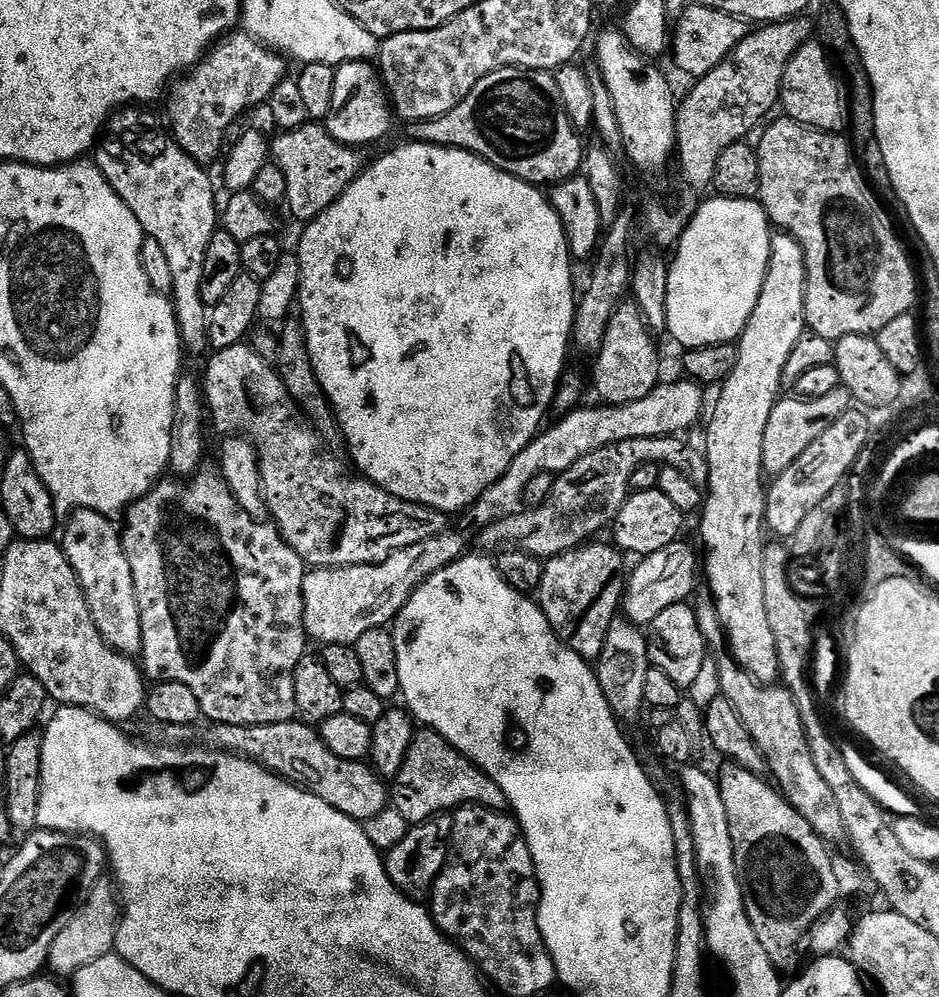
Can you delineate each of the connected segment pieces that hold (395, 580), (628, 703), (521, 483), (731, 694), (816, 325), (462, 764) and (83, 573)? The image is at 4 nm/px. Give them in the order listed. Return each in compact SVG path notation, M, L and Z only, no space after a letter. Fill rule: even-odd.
M445 530L414 546L394 550L381 564L355 564L341 568L317 568L305 571L304 630L317 645L355 645L366 630L391 625L406 606L414 590L438 570L450 566L465 555L468 540L460 532Z
M618 618L610 626L606 634L606 646L602 646L602 654L595 661L594 671L602 686L602 694L606 694L606 702L610 702L610 710L617 720L627 722L636 720L645 711L646 705L642 689L646 679L648 662L648 638L643 627L637 626L627 618Z
M680 378L677 384L667 384L667 382L657 384L650 394L646 394L646 398L638 398L638 402L599 406L600 408L581 406L575 412L559 417L553 428L545 427L536 439L527 444L518 454L518 458L510 462L506 474L502 474L502 478L498 478L494 486L487 488L472 503L470 515L476 523L475 527L485 528L521 511L526 486L530 486L530 482L538 478L538 474L562 473L570 466L574 466L578 458L594 450L602 450L602 446L610 446L614 442L626 442L626 438L658 438L687 433L684 431L694 427L699 422L700 415L702 415L701 420L705 415L704 392L705 389L701 385L687 378Z
M724 654L721 660L715 661L715 666L720 676L720 694L728 699L734 710L738 710L742 726L750 730L750 738L754 738L758 750L762 750L762 758L768 764L768 772L775 787L783 792L798 814L810 822L819 836L832 842L836 835L839 837L843 833L842 814L838 814L833 791L830 786L826 786L822 774L818 774L818 766L814 766L806 730L802 726L802 714L798 714L798 702L794 702L788 689L783 686L761 684L755 676L744 671L731 655Z
M773 119L760 132L760 142L755 145L760 163L758 203L766 210L769 221L777 229L795 238L804 251L804 323L807 331L822 334L822 338L833 342L847 336L875 337L882 326L894 322L894 318L902 314L912 312L915 304L917 307L916 272L908 261L908 252L904 249L903 242L896 237L887 210L868 189L868 184L856 165L856 156L852 153L853 145L847 139L844 141L843 135L808 128L797 120L779 119Z
M425 727L417 731L410 751L406 754L406 762L402 762L402 770L398 770L396 779L391 781L390 804L398 810L398 814L402 814L402 818L408 820L409 825L420 824L431 816L451 813L464 804L477 804L495 812L509 811L508 799L506 794L502 794L502 786L498 786L498 782L491 780L479 766L465 758L457 748L450 746L450 742L442 738L442 734L438 734L433 728Z
M78 508L67 517L62 547L78 582L84 591L94 626L102 638L123 656L139 657L144 651L142 622L138 610L138 598L134 590L134 574L130 574L130 562L124 553L122 532L111 519L94 510Z

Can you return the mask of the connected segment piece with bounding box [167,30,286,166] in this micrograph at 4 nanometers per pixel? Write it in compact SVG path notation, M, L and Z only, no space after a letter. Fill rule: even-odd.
M233 30L213 44L204 59L175 85L172 101L171 96L167 101L167 123L182 150L198 163L211 165L220 148L222 152L225 147L224 132L241 119L240 115L251 104L263 105L269 101L272 91L286 79L284 63L281 53L243 30Z

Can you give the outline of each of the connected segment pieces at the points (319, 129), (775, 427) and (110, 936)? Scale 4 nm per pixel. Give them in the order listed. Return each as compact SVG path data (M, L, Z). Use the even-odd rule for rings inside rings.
M307 122L300 128L292 131L281 131L277 140L273 139L270 144L270 152L274 157L274 163L282 170L282 174L286 174L286 208L292 211L292 216L299 222L307 222L318 218L330 206L334 206L334 202L338 202L338 198L342 198L342 194L350 186L350 182L354 182L364 173L366 167L366 159L359 147L351 144L343 144L338 142L330 133L327 127L320 122Z
M842 386L830 390L830 394L822 394L822 398L791 399L777 400L770 414L770 422L766 422L766 434L762 438L762 462L765 473L768 474L779 474L789 468L838 417L846 414L854 404L852 395Z
M108 878L100 879L95 890L88 895L88 900L80 907L79 912L74 914L66 930L62 930L62 934L58 934L58 938L54 940L54 946L50 946L47 967L53 968L51 971L57 977L71 978L78 970L82 970L82 966L90 966L90 962L98 962L98 958L113 955L116 946L116 929L121 915L113 881Z

